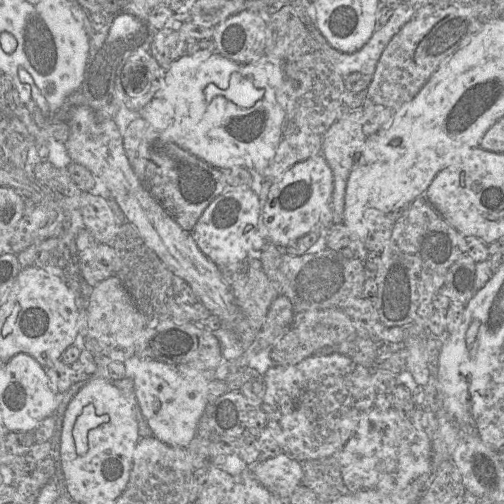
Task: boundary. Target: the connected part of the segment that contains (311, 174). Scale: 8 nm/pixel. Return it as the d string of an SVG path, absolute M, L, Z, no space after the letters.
M322 154L295 164L281 178L275 178L262 207L253 249L260 251L267 242L284 249L309 233L323 208L330 205L332 192L333 173Z

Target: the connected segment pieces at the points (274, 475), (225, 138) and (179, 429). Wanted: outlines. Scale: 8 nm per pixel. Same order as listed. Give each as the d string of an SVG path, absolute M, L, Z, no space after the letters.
M285 452L249 467L254 477L279 498L290 497L302 484L302 463Z
M203 52L192 55L185 55L175 61L168 69L166 69L165 81L161 88L156 92L154 97L145 105L145 107L137 112L142 116L165 140L172 142L182 149L188 151L197 158L203 160L207 164L218 169L232 169L242 167L250 172L263 174L264 169L273 159L277 147L283 138L282 123L286 117L287 95L286 80L280 65L279 59L275 56L263 56L252 63L237 63L218 52Z
M139 359L132 377L134 393L153 436L170 446L186 448L196 435L213 378L214 374L184 375L165 362Z

